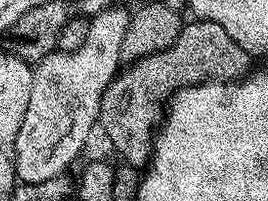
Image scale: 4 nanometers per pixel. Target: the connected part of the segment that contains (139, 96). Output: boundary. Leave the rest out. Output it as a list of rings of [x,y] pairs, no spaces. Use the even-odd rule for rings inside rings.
[[[211,20],[192,21],[182,25],[175,44],[128,63],[102,92],[100,129],[105,129],[110,144],[133,166],[144,167],[150,161],[155,131],[162,125],[165,111],[177,91],[206,79],[240,80],[250,73],[250,51],[227,36],[227,28]]]

